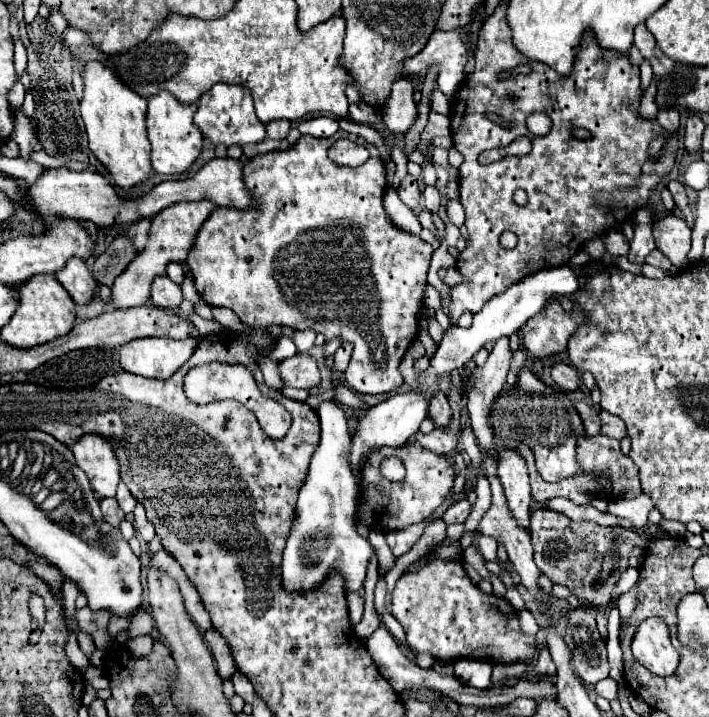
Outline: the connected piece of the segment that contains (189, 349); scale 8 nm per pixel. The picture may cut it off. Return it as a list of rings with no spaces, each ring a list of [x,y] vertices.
[[[160,337],[134,339],[120,347],[120,365],[124,371],[152,377],[152,379],[168,379],[172,377],[194,353],[198,341],[174,341]]]

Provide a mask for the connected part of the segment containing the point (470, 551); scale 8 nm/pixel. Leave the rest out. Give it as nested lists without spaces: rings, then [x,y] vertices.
[[[473,543],[463,550],[463,560],[471,565],[481,577],[490,581],[490,573],[485,567],[485,559],[480,553],[477,543]]]

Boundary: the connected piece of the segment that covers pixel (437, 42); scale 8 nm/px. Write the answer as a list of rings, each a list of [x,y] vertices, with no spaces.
[[[434,31],[422,53],[404,61],[404,69],[414,75],[424,75],[430,65],[438,67],[438,85],[442,93],[450,95],[464,81],[464,65],[466,65],[466,31]]]

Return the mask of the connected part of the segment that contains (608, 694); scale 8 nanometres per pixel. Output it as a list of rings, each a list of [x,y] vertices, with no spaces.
[[[608,677],[608,679],[598,681],[594,687],[596,687],[596,693],[598,693],[600,697],[606,697],[608,701],[616,699],[616,693],[618,693],[618,683],[616,683],[616,681],[612,681],[610,677]]]

